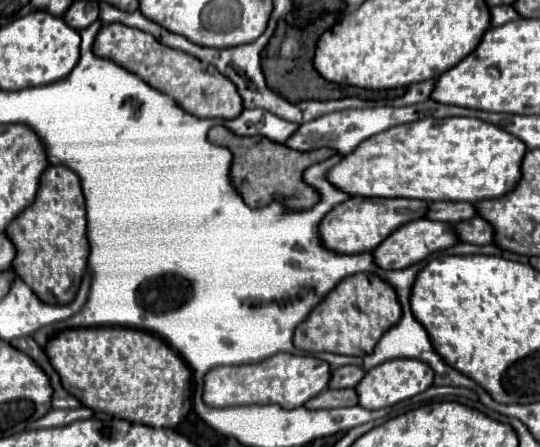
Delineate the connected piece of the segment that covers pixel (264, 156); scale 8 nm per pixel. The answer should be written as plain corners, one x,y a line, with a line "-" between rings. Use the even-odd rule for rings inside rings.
213,126
209,130
207,138
209,138
209,142
231,150
231,154
233,154
231,184
249,208
259,208
259,206
267,206
271,202
279,202
289,210
307,210
319,202
319,194
303,182
301,174
313,162
321,162
327,156
335,154
335,150
321,148
321,150
313,150
313,152
299,152
299,150
291,150
283,144
271,142
267,138
235,136
225,126

